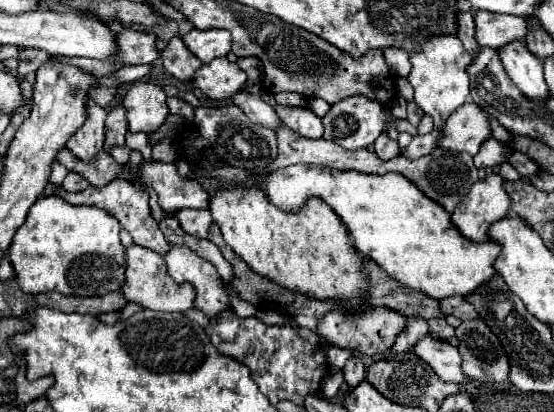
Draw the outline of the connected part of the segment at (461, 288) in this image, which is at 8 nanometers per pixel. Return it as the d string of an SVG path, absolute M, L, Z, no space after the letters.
M295 164L285 170L271 172L259 188L265 190L267 198L275 206L291 212L297 212L309 196L319 196L345 222L355 240L355 248L363 256L375 260L403 286L429 294L431 298L441 300L455 294L467 296L495 276L493 262L501 252L501 244L493 240L481 244L461 238L453 222L449 222L451 214L441 210L441 206L431 198L425 198L425 194L421 194L417 186L401 174L373 176Z

